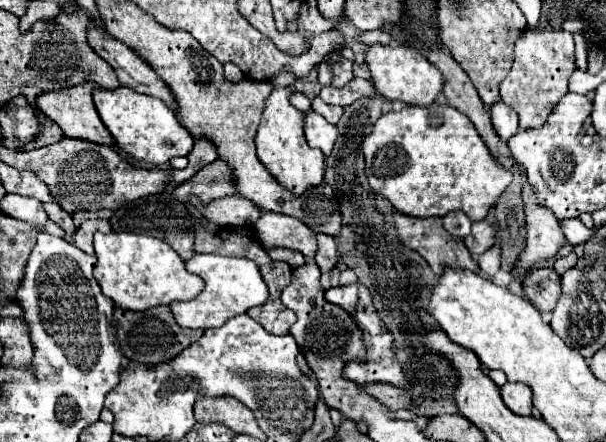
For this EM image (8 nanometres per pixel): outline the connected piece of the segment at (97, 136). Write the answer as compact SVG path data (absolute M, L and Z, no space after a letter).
M87 81L83 85L75 85L69 89L59 89L59 91L45 91L37 97L37 109L45 113L49 119L53 119L65 133L65 137L77 137L77 139L89 139L93 143L103 143L103 145L113 145L113 137L109 137L109 131L105 129L103 121L99 119L99 113L93 105L91 93L95 89L93 81Z

